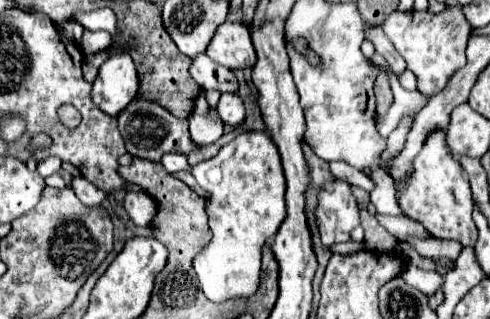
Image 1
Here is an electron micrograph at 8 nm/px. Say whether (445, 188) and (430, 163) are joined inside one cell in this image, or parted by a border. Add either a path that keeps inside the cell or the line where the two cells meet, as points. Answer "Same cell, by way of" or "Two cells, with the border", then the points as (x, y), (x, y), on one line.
Same cell, by way of (437, 176)

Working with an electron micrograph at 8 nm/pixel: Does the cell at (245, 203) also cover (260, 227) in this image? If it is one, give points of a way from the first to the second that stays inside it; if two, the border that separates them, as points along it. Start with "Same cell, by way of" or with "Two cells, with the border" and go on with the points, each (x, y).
Same cell, by way of (251, 217)

